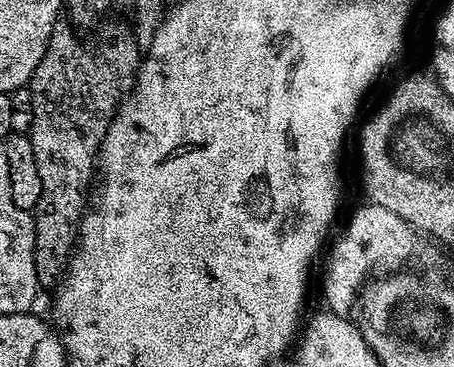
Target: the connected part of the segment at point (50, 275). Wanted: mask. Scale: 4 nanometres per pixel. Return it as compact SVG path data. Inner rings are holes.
M60 22L53 29L53 33L49 37L49 45L45 49L45 57L41 57L41 61L37 65L37 69L31 75L30 89L33 93L33 125L29 132L29 138L33 145L33 157L37 161L37 174L41 176L41 201L37 201L33 212L35 220L35 268L37 269L37 277L39 278L40 288L54 288L56 284L62 280L67 264L71 261L71 253L75 250L79 241L79 226L83 224L83 216L87 213L89 206L89 192L93 187L93 180L97 175L97 164L99 162L99 150L105 141L105 135L109 133L109 127L115 120L115 116L119 113L119 108L123 106L123 100L131 93L132 87L135 85L135 77L139 74L139 65L141 62L141 50L135 39L134 29L130 22L126 23L110 23L104 22L98 28L96 37L92 43L82 43L78 39L76 28L72 27L70 22Z

